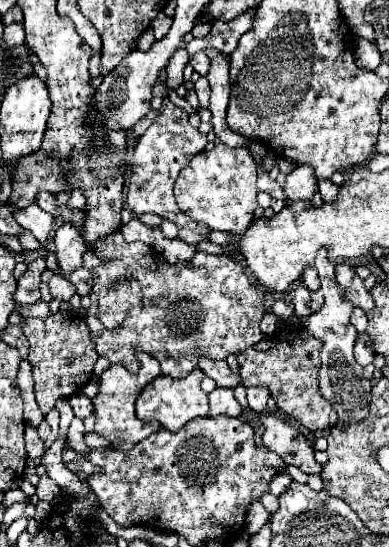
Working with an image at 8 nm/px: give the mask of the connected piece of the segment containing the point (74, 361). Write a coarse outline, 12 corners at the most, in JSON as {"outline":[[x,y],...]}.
{"outline":[[26,318],[36,402],[80,392],[98,354],[84,318]]}

